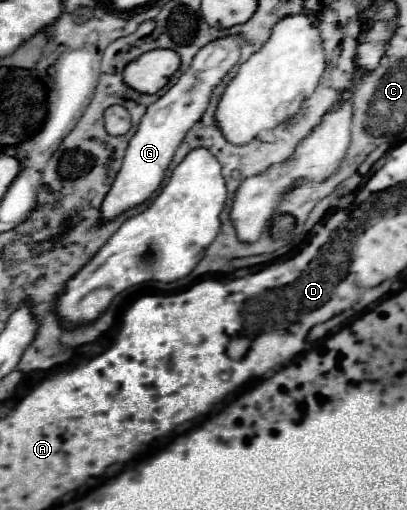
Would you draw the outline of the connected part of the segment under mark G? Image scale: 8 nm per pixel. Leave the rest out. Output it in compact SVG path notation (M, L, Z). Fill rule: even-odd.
M225 36L225 38L213 40L207 46L203 46L195 54L189 70L183 72L179 80L159 100L155 100L147 108L147 114L143 116L135 136L131 138L127 146L121 174L117 174L113 182L113 190L107 194L101 206L101 218L117 218L121 212L145 202L159 188L177 146L181 144L189 128L195 122L199 122L201 116L205 114L213 90L221 84L227 72L239 62L241 40L243 36Z

